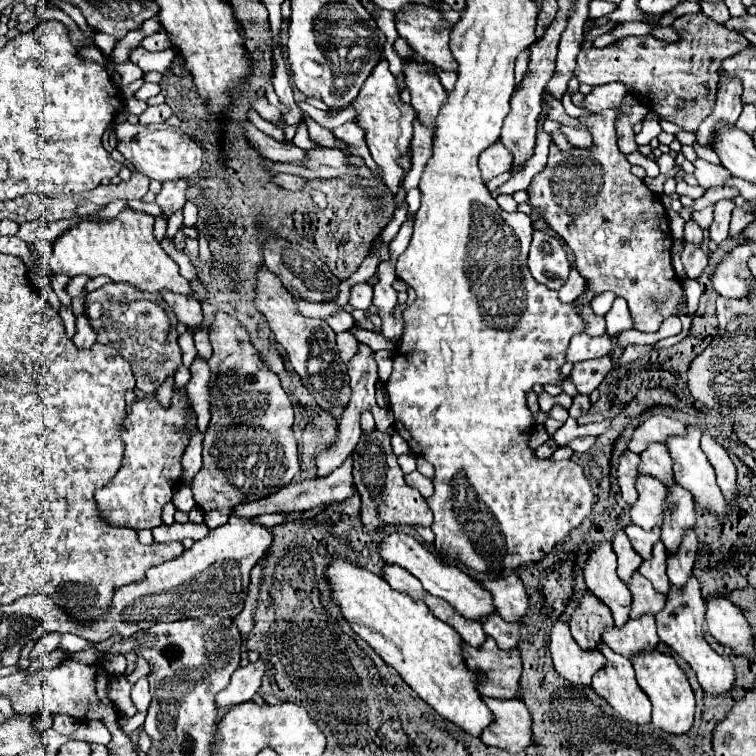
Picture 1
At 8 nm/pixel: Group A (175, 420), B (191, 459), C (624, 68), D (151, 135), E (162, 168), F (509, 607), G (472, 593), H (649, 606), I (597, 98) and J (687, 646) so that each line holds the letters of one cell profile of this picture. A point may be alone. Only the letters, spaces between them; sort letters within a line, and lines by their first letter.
A
B
C
D E
F
G
H
I
J

